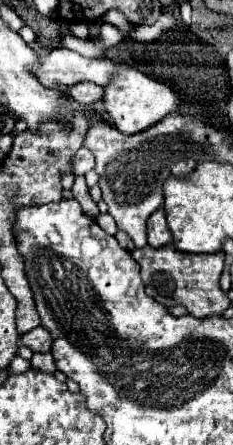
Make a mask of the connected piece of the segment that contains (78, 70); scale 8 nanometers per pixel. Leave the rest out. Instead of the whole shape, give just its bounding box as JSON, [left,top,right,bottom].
[34,49,126,93]

